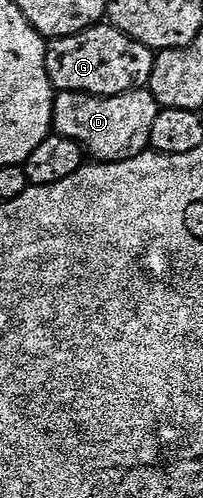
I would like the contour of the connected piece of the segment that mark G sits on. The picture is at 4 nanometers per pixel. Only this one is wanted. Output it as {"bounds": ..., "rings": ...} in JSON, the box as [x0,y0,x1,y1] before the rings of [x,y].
{"bounds":[46,23,155,97],"rings":[[[99,23],[91,29],[80,31],[76,35],[53,38],[46,46],[46,70],[48,79],[58,93],[76,91],[97,97],[124,95],[133,89],[145,89],[149,86],[152,67],[154,66],[155,50],[136,39],[124,36],[115,25]]]}

